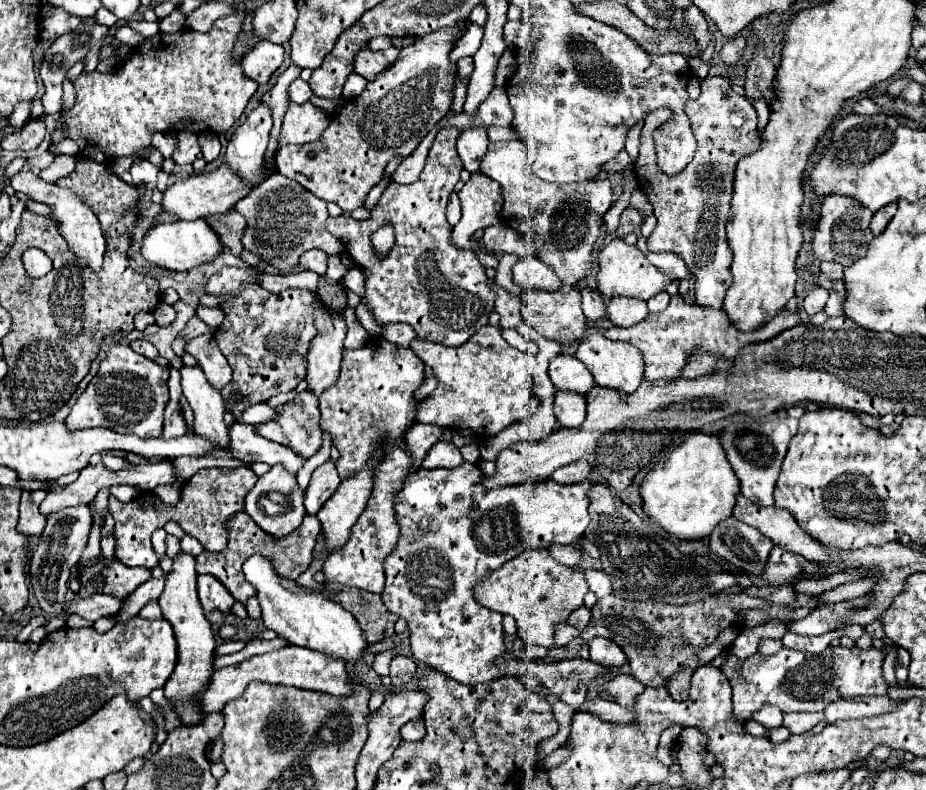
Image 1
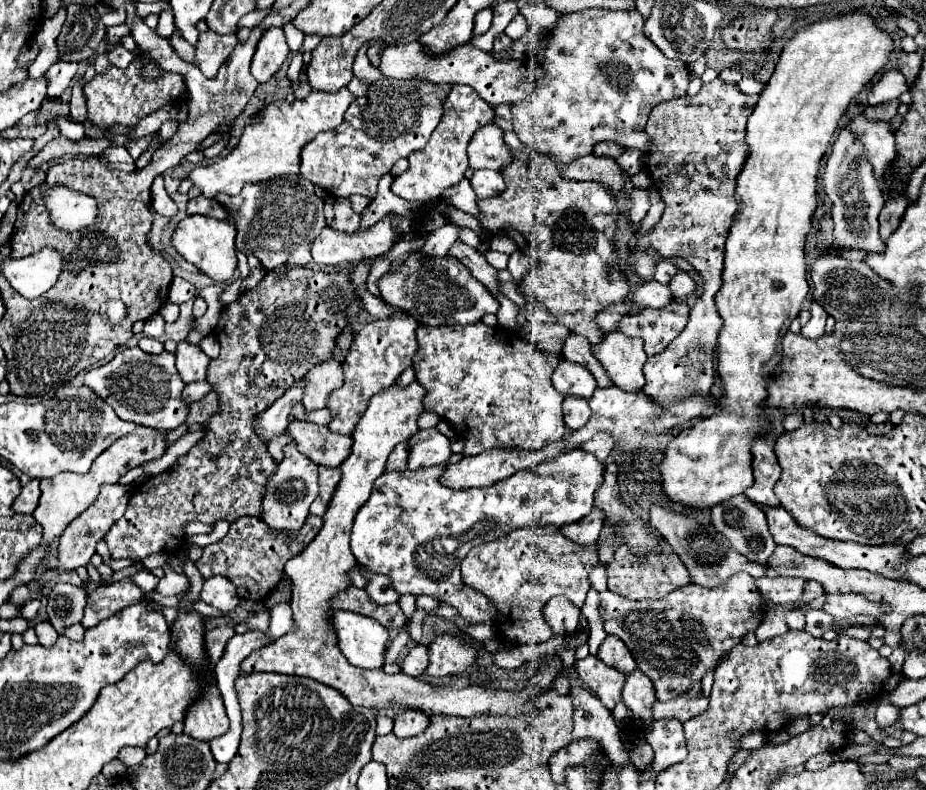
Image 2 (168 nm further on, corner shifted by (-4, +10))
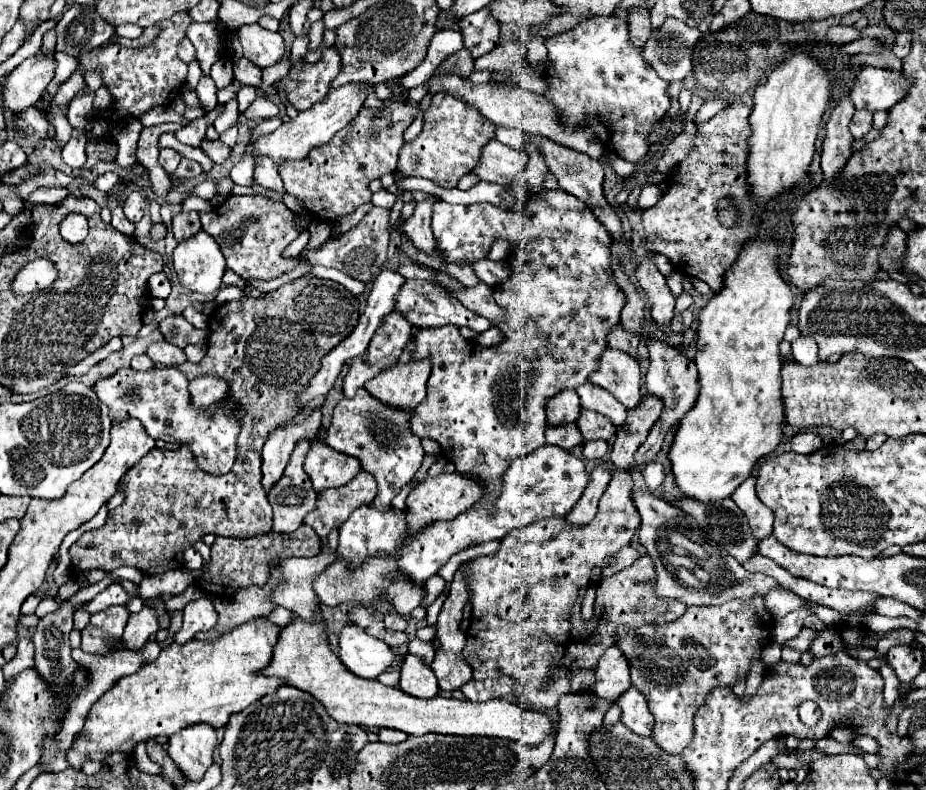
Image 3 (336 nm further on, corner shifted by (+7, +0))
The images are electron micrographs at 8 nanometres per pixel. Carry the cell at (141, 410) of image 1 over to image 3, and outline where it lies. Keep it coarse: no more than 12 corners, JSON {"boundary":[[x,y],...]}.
{"boundary":[[176,367],[120,369],[94,385],[112,421],[190,449],[198,469],[236,461],[242,411],[194,407]]}

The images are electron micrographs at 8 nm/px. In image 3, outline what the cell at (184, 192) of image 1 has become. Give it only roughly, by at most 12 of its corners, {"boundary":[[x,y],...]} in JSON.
{"boundary":[[346,83],[276,131],[254,157],[300,159],[352,123],[372,83]]}

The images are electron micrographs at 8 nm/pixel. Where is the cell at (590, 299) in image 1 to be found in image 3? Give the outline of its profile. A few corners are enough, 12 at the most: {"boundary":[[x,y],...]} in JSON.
{"boundary":[[618,325],[608,335],[612,349],[628,353],[638,363],[640,337]]}

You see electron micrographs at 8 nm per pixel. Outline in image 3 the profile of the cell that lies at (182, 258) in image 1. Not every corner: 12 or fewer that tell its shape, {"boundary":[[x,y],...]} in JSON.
{"boundary":[[200,231],[174,249],[184,289],[216,295],[226,271]]}

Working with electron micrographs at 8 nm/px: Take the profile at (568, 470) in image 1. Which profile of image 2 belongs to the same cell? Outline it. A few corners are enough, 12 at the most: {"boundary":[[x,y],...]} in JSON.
{"boundary":[[595,437],[585,443],[585,451],[601,463],[607,461],[615,447],[611,437]]}

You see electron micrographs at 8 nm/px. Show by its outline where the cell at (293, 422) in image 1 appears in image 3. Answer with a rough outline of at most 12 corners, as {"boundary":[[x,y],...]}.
{"boundary":[[320,441],[304,463],[318,493],[350,483],[362,467]]}

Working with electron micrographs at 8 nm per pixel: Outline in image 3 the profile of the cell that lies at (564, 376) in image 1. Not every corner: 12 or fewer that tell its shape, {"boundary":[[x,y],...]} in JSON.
{"boundary":[[576,391],[546,403],[546,423],[566,425],[580,415]]}

